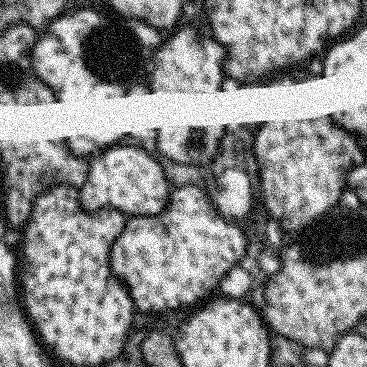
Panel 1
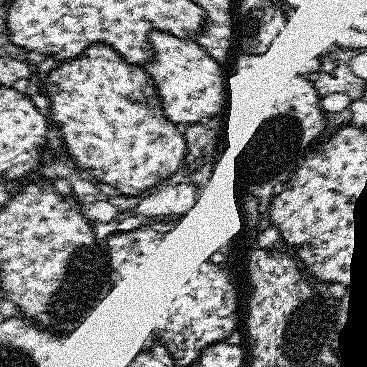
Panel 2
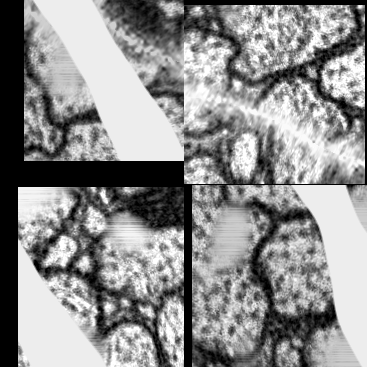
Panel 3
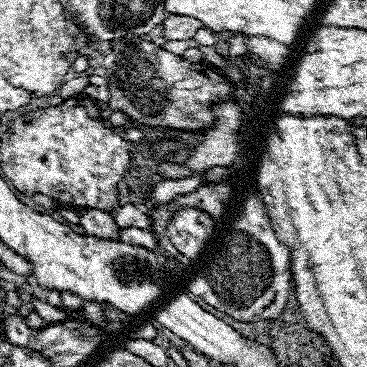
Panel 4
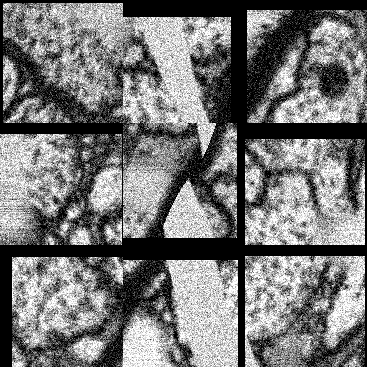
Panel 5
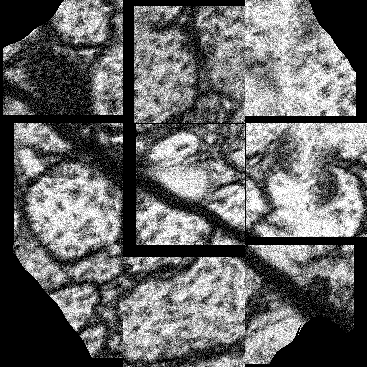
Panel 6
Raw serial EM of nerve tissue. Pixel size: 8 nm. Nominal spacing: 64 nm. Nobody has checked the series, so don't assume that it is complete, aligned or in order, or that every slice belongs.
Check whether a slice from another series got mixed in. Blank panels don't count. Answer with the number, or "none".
4

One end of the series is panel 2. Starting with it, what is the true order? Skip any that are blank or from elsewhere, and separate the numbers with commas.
2, 5, 6, 3, 1

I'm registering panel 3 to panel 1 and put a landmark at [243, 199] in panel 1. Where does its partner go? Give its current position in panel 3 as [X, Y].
[252, 160]

